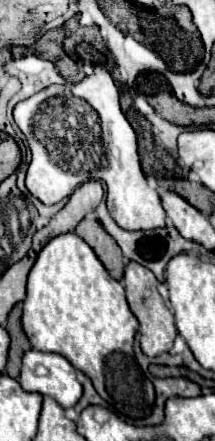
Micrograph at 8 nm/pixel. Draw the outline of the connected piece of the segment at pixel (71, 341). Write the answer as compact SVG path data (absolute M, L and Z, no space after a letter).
M63 233L51 239L37 255L27 281L23 329L33 349L59 353L75 369L83 371L93 381L97 393L119 415L131 419L151 415L155 389L143 377L133 355L139 321L127 305L123 285L107 273L93 249L79 235Z

